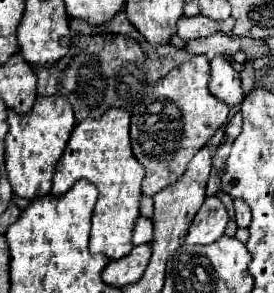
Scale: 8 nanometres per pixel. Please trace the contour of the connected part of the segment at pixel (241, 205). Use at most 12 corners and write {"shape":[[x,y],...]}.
{"shape":[[242,199],[234,201],[238,227],[250,225],[250,207]]}

